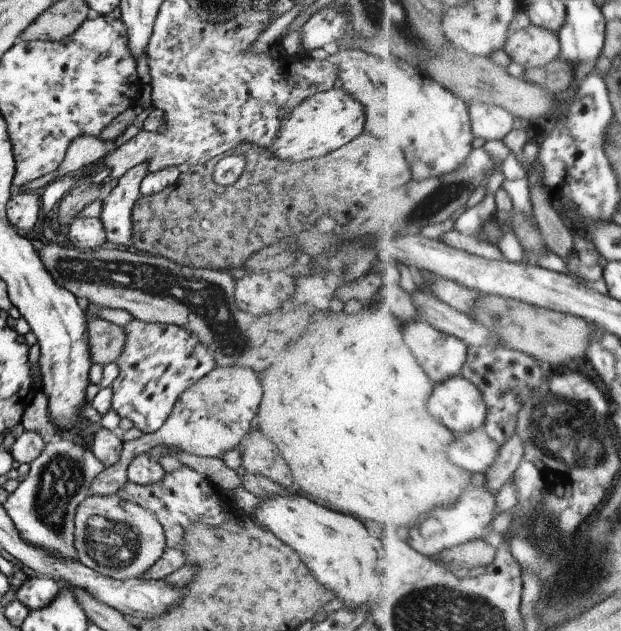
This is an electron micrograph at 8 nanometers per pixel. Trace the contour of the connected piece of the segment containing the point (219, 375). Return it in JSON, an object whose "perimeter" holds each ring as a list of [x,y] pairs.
{"perimeter":[[[215,365],[212,371],[190,384],[175,399],[170,415],[155,432],[143,433],[139,438],[122,442],[119,460],[114,465],[101,469],[93,477],[89,485],[90,495],[115,496],[117,489],[127,481],[126,468],[133,457],[155,446],[176,447],[198,457],[221,459],[227,450],[237,447],[240,439],[246,435],[261,399],[262,388],[256,371],[243,365]]]}

